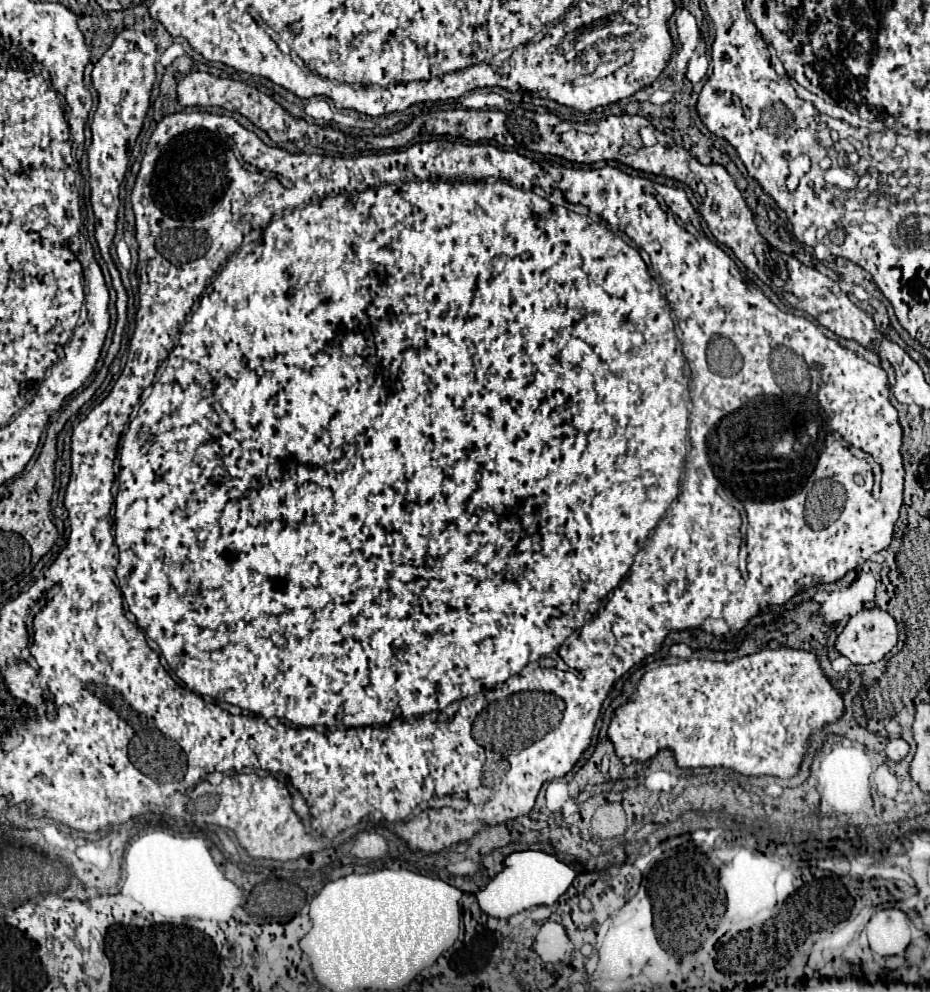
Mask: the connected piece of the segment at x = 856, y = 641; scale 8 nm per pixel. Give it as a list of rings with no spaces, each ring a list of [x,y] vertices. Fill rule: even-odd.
[[[864,607],[848,619],[846,627],[836,639],[836,651],[846,659],[850,659],[852,665],[870,665],[884,659],[884,655],[888,655],[896,647],[896,643],[898,643],[898,629],[894,617],[878,607]]]

